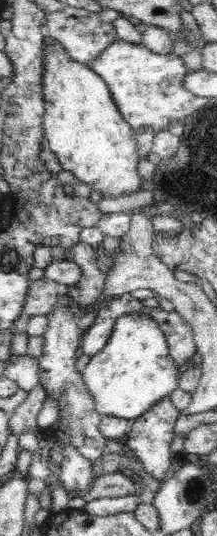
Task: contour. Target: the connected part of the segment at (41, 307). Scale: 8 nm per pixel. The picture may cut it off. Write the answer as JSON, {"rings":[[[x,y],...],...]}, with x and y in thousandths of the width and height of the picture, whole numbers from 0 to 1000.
{"rings":[[[221,517],[134,524],[120,565],[106,582],[143,593],[221,588],[249,576],[272,550],[304,547],[309,535]]]}

